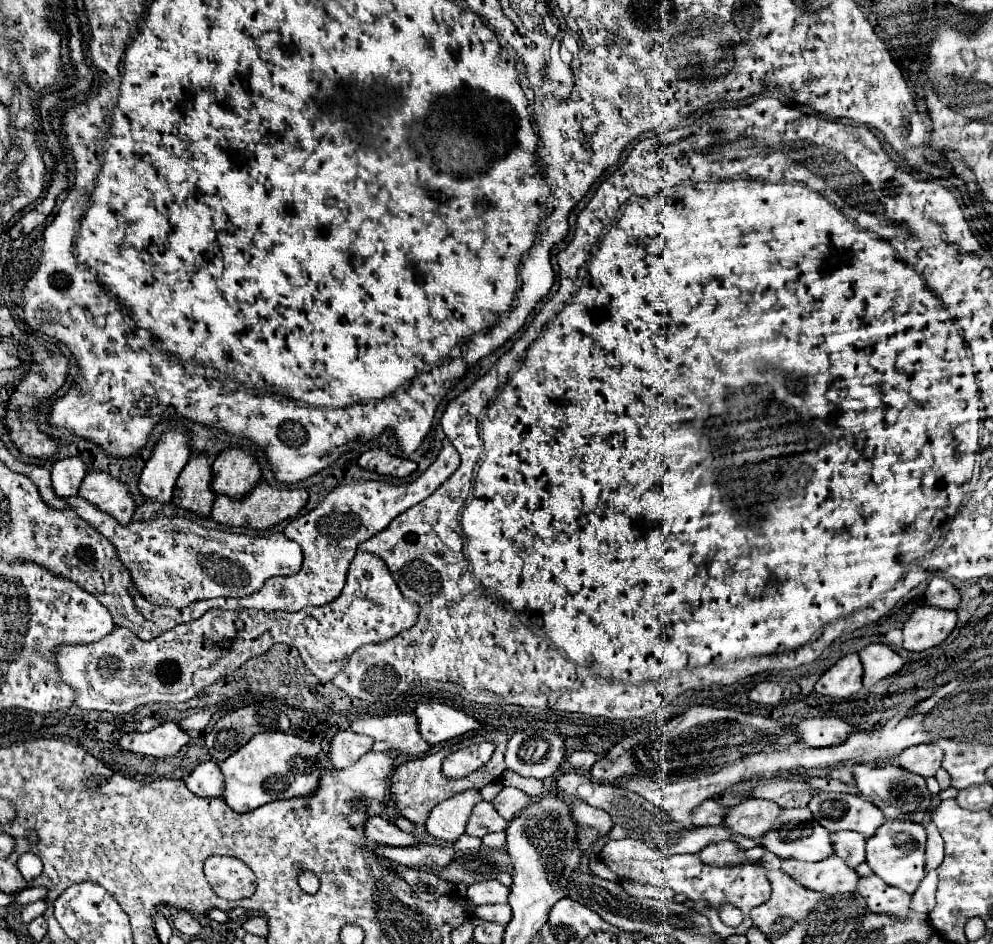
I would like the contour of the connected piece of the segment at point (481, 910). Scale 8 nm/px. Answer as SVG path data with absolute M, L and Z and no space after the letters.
M479 905L477 907L477 917L485 921L495 921L501 925L507 925L511 921L511 907L505 905Z

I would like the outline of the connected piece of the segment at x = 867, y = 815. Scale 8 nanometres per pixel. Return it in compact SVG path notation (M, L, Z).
M821 793L809 801L809 809L827 831L857 831L865 837L885 823L885 815L877 805L851 793Z

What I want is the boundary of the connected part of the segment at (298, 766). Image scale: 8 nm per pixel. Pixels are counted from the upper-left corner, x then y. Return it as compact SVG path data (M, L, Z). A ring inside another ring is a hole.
M271 731L255 735L247 745L237 749L231 757L219 763L225 777L223 799L237 813L249 813L273 799L293 799L301 795L311 795L319 781L319 755L321 747L307 743L297 735Z

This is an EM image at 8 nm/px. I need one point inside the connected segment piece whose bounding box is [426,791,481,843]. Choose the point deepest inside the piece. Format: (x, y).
(447, 821)

